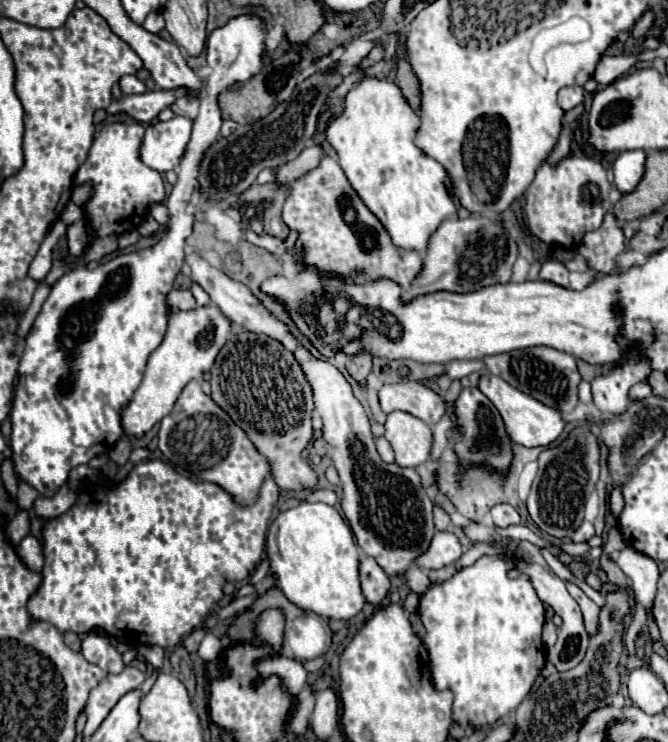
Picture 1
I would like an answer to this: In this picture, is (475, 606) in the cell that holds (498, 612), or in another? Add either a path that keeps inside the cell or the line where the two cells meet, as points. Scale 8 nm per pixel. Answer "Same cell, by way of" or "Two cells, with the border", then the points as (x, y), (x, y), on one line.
Same cell, by way of (487, 608)

